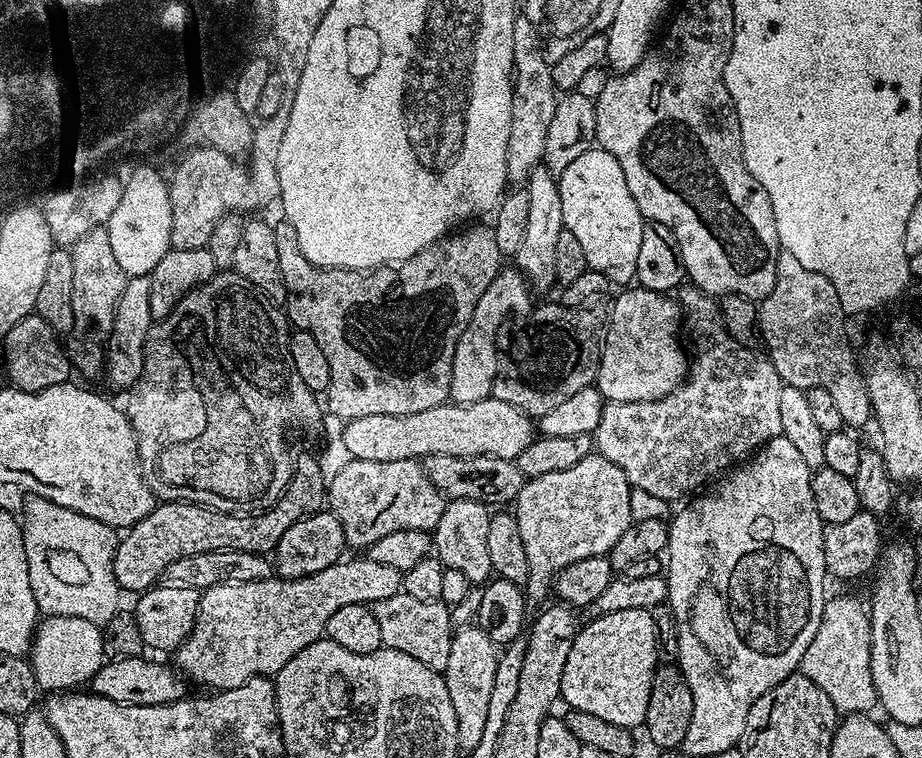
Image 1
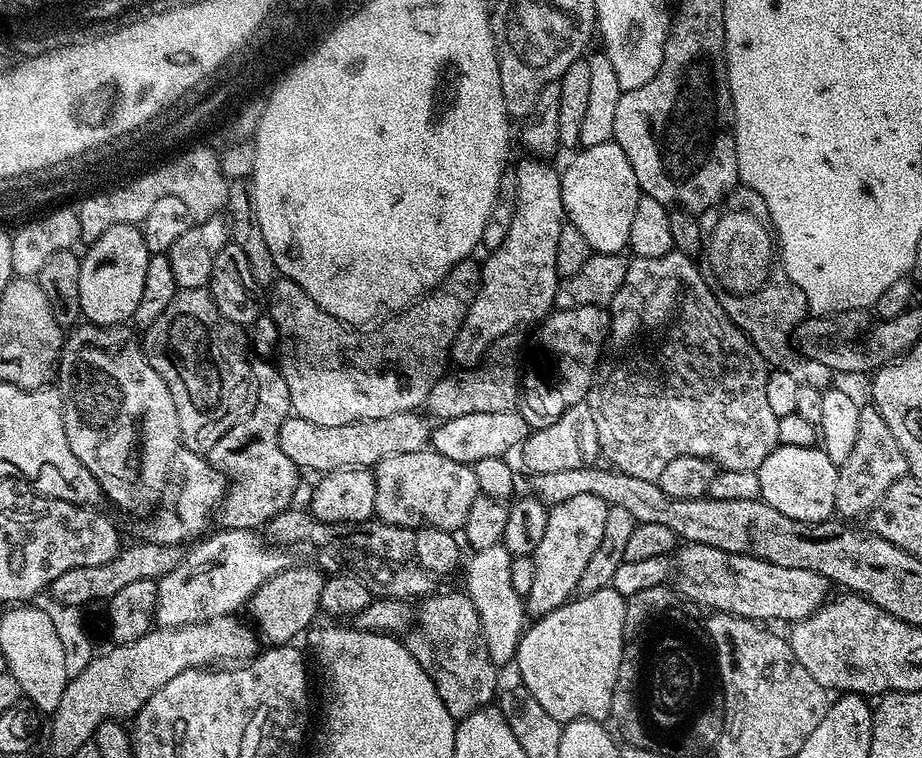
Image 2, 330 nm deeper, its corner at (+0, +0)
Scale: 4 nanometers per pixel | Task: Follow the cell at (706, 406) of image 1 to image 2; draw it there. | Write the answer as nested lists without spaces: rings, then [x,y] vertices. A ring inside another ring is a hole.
[[[675,250],[667,252],[662,258],[632,258],[628,261],[624,284],[614,294],[610,305],[610,335],[606,344],[612,347],[612,353],[607,353],[606,359],[599,365],[594,377],[594,386],[588,389],[586,403],[594,414],[594,426],[598,426],[598,446],[600,456],[608,459],[616,472],[624,472],[634,478],[659,481],[660,475],[679,456],[696,456],[698,459],[711,462],[723,471],[756,472],[766,462],[766,458],[780,444],[778,438],[778,418],[766,398],[766,378],[770,371],[767,361],[755,348],[738,325],[727,316],[718,298],[712,293],[705,273],[696,269],[697,261],[691,256]]]

